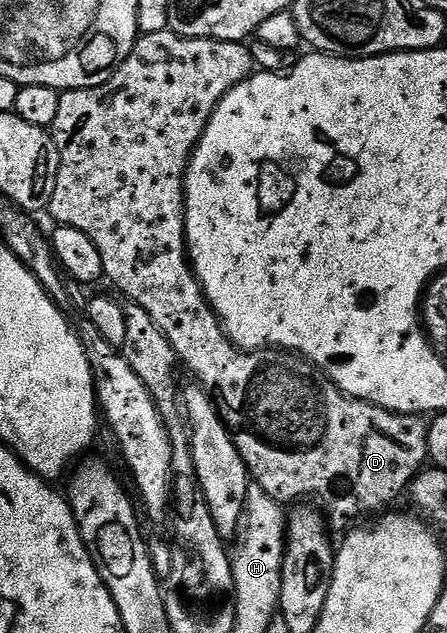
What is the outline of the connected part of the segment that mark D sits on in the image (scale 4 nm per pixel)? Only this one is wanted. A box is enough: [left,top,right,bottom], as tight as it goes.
[47,29,430,532]

